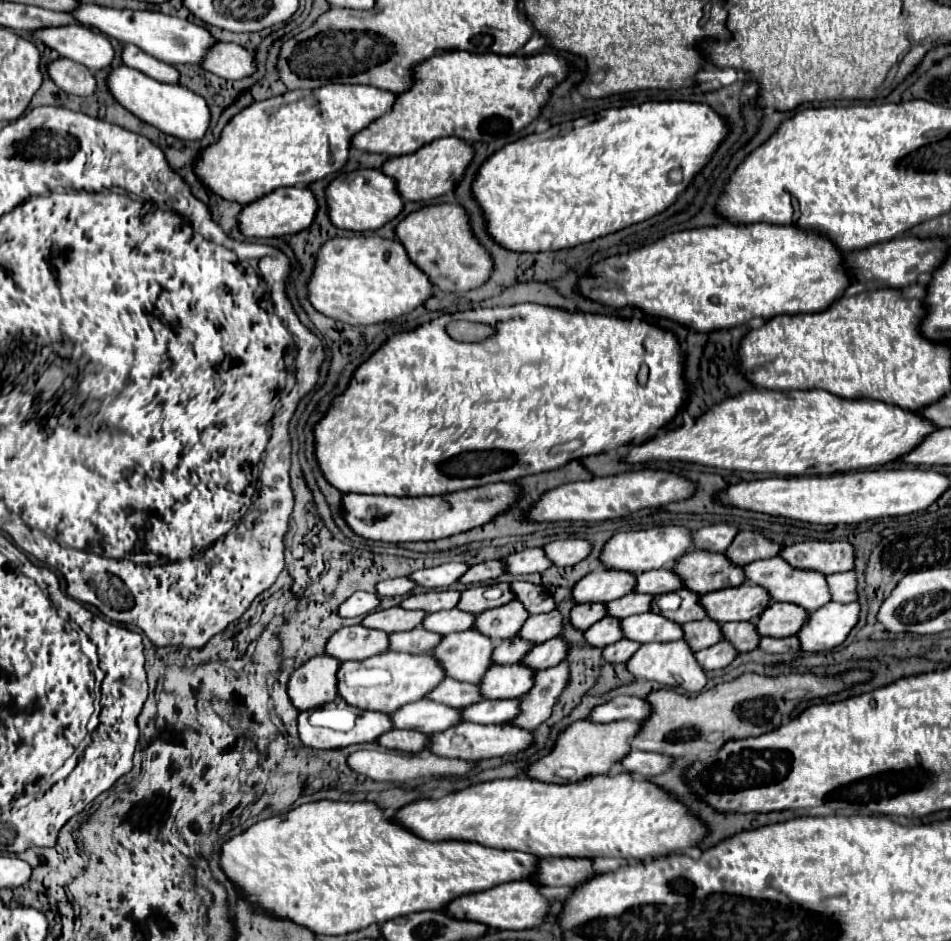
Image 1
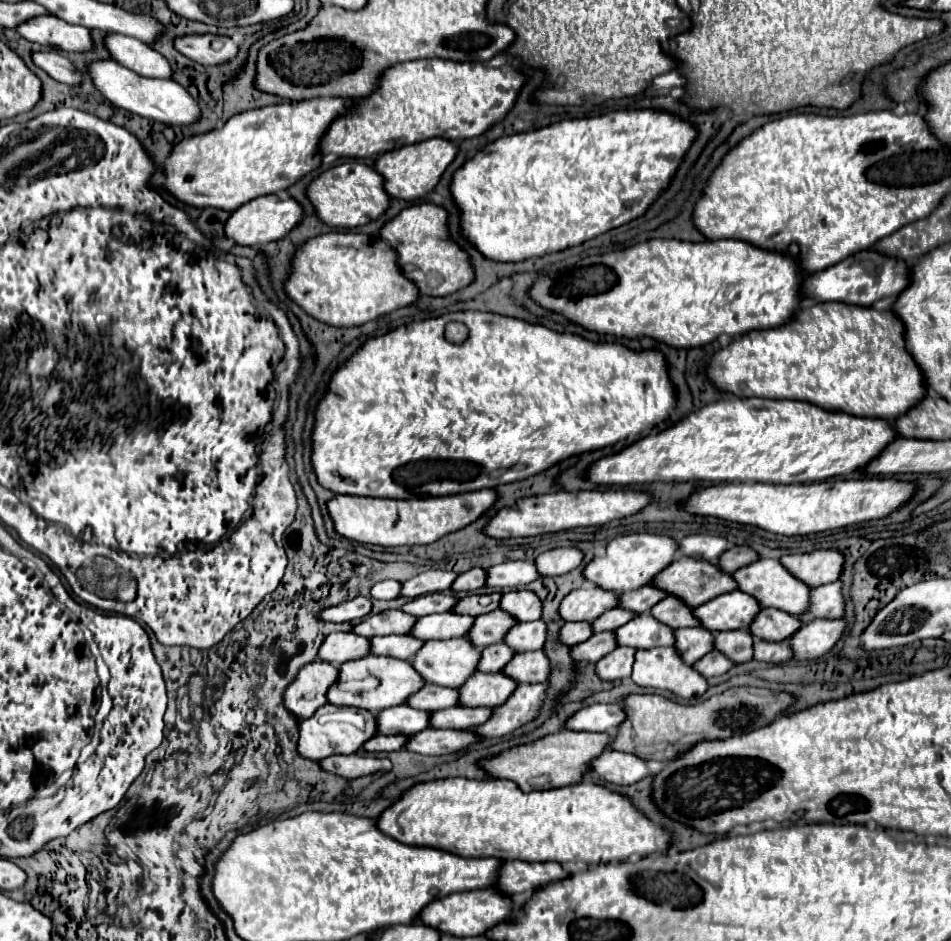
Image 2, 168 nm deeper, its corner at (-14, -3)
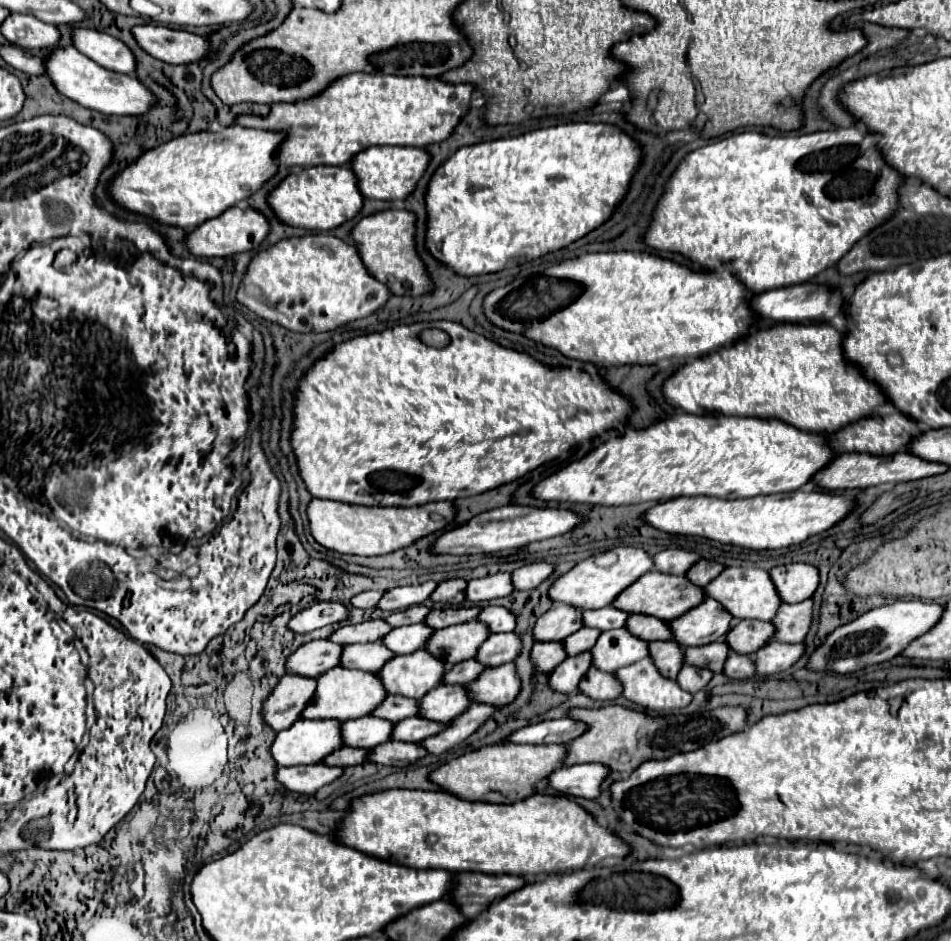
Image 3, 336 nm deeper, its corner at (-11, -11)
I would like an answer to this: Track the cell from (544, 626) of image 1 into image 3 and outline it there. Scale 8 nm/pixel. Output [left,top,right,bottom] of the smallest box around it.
[477,633,521,667]

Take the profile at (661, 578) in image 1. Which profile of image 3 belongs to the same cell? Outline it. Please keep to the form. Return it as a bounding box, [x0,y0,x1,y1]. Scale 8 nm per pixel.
[585,605,629,631]

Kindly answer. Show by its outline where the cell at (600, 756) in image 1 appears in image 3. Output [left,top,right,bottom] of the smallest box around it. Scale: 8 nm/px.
[431,745,567,803]

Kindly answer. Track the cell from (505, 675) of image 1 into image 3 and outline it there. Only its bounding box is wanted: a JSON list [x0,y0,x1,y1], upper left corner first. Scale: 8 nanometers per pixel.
[421,685,473,723]

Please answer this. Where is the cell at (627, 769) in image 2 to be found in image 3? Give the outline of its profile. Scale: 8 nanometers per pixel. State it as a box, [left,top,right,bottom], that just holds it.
[549,763,611,799]

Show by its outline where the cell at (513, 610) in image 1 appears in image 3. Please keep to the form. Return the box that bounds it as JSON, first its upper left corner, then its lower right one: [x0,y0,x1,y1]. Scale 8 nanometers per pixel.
[425,619,491,665]

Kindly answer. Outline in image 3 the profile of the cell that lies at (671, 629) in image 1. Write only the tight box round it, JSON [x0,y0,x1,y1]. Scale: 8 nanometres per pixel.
[591,627,649,671]

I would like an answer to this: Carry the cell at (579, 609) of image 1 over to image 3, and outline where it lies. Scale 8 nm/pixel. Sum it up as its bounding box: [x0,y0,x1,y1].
[531,641,567,673]

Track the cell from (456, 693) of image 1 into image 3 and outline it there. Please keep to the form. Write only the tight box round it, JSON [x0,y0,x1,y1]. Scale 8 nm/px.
[373,695,419,723]

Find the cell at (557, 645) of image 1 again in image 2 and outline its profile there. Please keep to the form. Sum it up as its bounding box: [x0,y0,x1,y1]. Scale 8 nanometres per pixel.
[502,649,550,683]

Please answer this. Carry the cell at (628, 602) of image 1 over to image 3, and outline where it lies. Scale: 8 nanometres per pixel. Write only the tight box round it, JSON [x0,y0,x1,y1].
[565,627,601,655]

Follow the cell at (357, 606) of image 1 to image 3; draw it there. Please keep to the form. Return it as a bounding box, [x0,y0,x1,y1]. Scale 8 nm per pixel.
[289,601,349,633]

